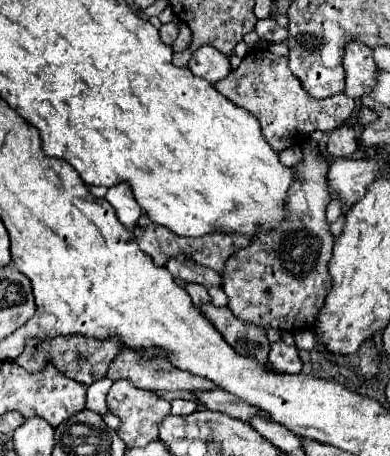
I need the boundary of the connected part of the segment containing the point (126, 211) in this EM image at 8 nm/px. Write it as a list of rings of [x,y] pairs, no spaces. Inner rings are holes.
[[[118,184],[114,188],[110,188],[104,196],[112,208],[116,210],[116,218],[120,220],[120,224],[124,224],[126,228],[134,228],[134,224],[138,222],[138,218],[142,216],[142,208],[138,206],[138,202],[134,200],[130,188],[126,184]]]

